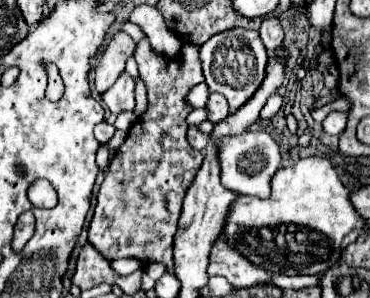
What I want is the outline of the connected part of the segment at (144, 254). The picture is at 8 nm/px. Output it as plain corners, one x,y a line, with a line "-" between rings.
142,38
136,44
134,58
138,62
140,78
146,82
146,88
148,88
148,108
136,120
134,128
128,132
128,138
118,148
116,158
108,168
108,174
98,192
96,212
88,228
88,242
94,244
96,250
106,254
106,258
110,260
132,256
132,258
138,258
142,264
162,262
172,272
174,268
172,266
174,264
172,262
172,238
176,234
182,200
204,160
202,152
190,148
186,140
186,130
188,130
186,116
190,114
190,108
186,108
184,96
192,86
204,82
204,74
202,74
202,64
198,62
198,46
194,44
184,44
176,58
164,58
150,48
148,38

